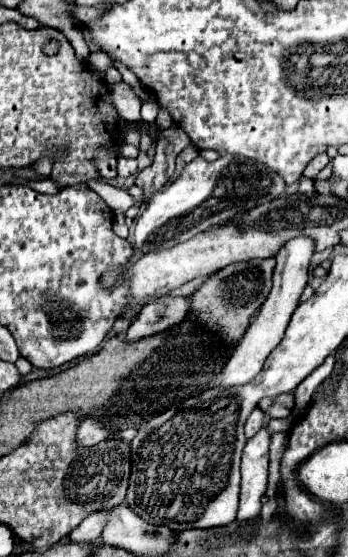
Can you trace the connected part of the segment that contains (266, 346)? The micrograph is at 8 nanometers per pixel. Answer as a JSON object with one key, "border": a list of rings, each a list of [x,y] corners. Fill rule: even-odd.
{"border":[[[307,237],[291,239],[279,251],[279,255],[275,257],[277,259],[277,267],[275,267],[275,273],[273,273],[273,289],[271,289],[267,301],[263,303],[259,315],[255,317],[255,321],[249,325],[245,337],[235,347],[231,359],[227,361],[227,365],[225,365],[223,373],[221,373],[221,385],[233,387],[233,385],[249,383],[263,369],[265,359],[275,349],[275,345],[279,345],[279,341],[283,339],[287,323],[289,323],[293,311],[299,305],[299,299],[301,299],[303,289],[307,285],[307,267],[309,267],[311,257],[313,257],[313,241],[307,239]]]}

